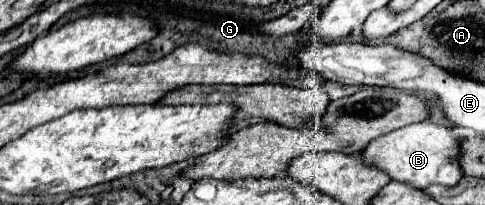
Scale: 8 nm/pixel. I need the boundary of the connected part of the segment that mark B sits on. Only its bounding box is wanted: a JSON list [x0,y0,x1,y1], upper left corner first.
[362,121,462,189]

